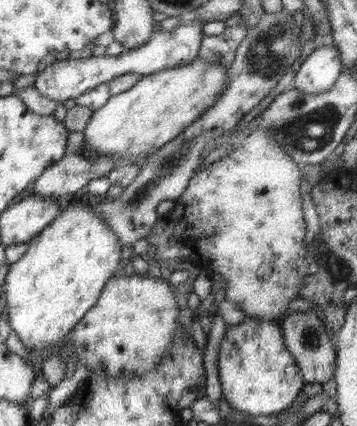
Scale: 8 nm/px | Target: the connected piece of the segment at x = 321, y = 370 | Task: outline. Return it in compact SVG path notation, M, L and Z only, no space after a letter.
M289 311L280 321L280 327L284 333L285 346L291 351L293 358L296 359L304 382L325 384L328 380L333 380L336 368L336 353L333 342L331 342L333 337L326 331L326 327L319 317L315 313L307 311Z

